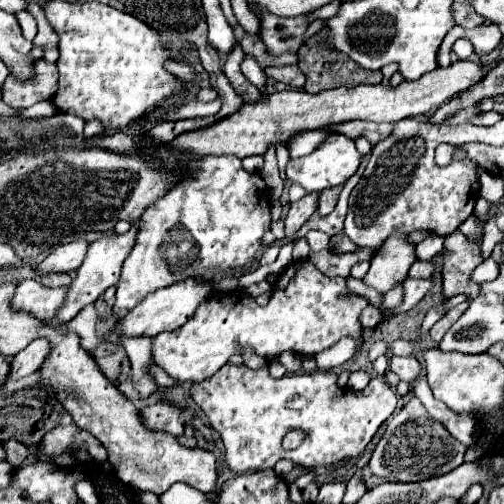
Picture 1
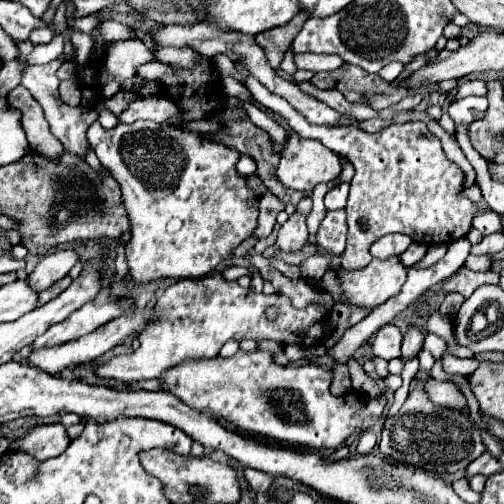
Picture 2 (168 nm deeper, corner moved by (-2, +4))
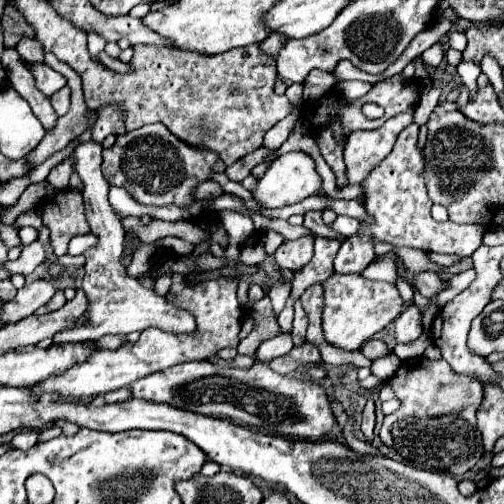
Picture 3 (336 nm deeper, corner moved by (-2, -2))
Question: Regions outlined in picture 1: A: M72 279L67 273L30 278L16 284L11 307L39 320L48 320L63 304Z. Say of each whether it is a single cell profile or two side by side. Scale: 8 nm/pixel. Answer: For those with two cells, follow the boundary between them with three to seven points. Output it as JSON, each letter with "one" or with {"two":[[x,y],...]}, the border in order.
{"A":{"two":[[36,279],[48,287],[67,288]]}}

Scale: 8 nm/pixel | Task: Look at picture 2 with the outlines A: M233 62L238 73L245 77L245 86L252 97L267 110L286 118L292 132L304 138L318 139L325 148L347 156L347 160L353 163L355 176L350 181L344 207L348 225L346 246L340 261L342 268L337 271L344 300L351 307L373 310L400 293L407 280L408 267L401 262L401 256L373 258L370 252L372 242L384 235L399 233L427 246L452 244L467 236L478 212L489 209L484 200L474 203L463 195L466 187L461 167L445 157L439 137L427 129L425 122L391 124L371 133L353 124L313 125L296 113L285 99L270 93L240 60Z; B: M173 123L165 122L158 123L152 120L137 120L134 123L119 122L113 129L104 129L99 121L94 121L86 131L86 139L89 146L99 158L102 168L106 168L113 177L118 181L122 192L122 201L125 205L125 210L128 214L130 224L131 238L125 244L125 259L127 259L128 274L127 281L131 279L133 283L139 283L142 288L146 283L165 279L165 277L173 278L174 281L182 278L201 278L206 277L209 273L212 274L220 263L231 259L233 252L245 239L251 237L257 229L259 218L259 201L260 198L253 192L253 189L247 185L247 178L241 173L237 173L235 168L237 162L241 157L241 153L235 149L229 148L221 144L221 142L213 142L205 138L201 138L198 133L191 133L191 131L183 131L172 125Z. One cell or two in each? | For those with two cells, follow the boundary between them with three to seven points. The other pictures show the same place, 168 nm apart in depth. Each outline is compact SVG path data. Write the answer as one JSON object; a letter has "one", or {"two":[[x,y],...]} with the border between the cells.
{"A":{"two":[[373,259],[363,267],[355,270],[342,268]]},"B":"one"}

